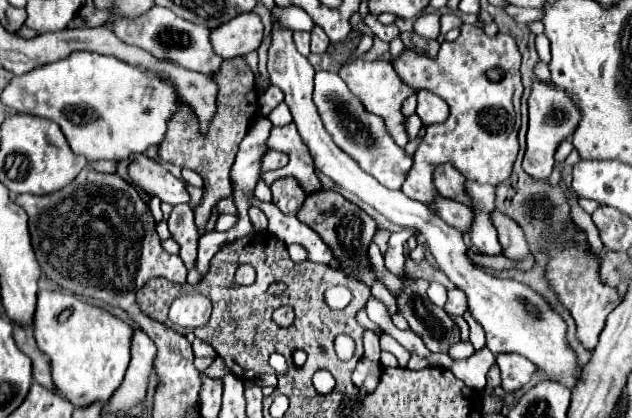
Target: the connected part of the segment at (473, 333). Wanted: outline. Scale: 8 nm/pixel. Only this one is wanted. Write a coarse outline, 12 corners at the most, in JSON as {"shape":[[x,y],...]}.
{"shape":[[470,312],[464,314],[470,324],[470,340],[474,348],[486,344],[484,330],[480,330],[478,322],[470,318]]}

